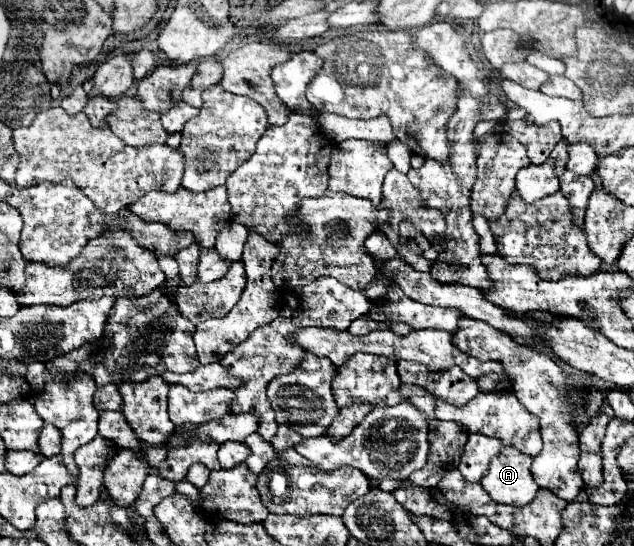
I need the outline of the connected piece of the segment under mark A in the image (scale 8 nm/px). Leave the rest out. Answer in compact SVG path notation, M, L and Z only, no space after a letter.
M506 446L490 460L488 472L482 476L480 484L498 504L526 506L538 492L538 484L530 474L530 464L530 456L518 454L518 450Z

